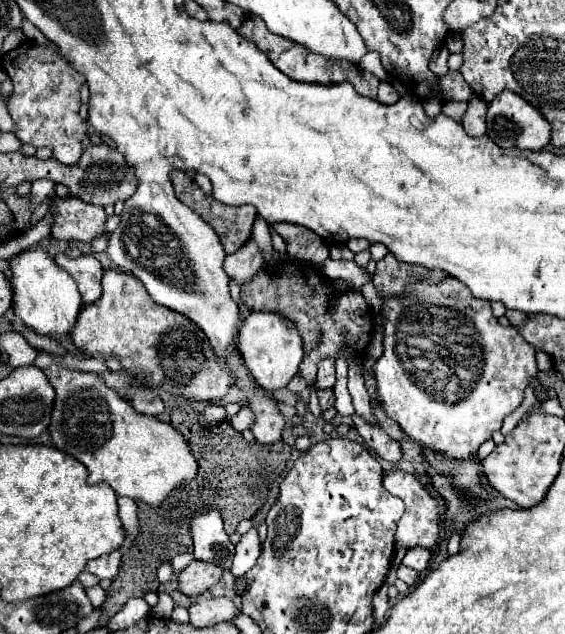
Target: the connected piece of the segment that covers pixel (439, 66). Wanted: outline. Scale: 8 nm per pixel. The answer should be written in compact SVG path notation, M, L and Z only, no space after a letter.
M441 45L439 49L435 49L435 53L431 55L431 61L429 61L429 67L431 67L431 71L435 75L445 75L449 71L449 67L447 67L449 55L451 55L451 51L445 45Z

